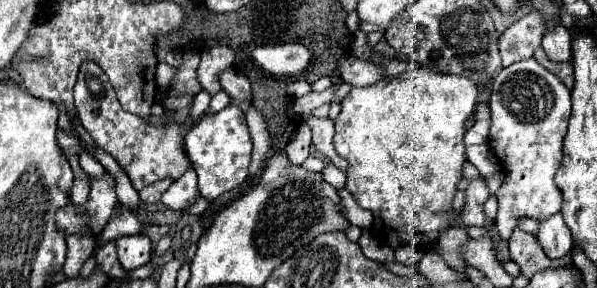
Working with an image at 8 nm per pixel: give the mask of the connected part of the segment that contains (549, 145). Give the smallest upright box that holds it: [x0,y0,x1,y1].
[488,58,570,242]

